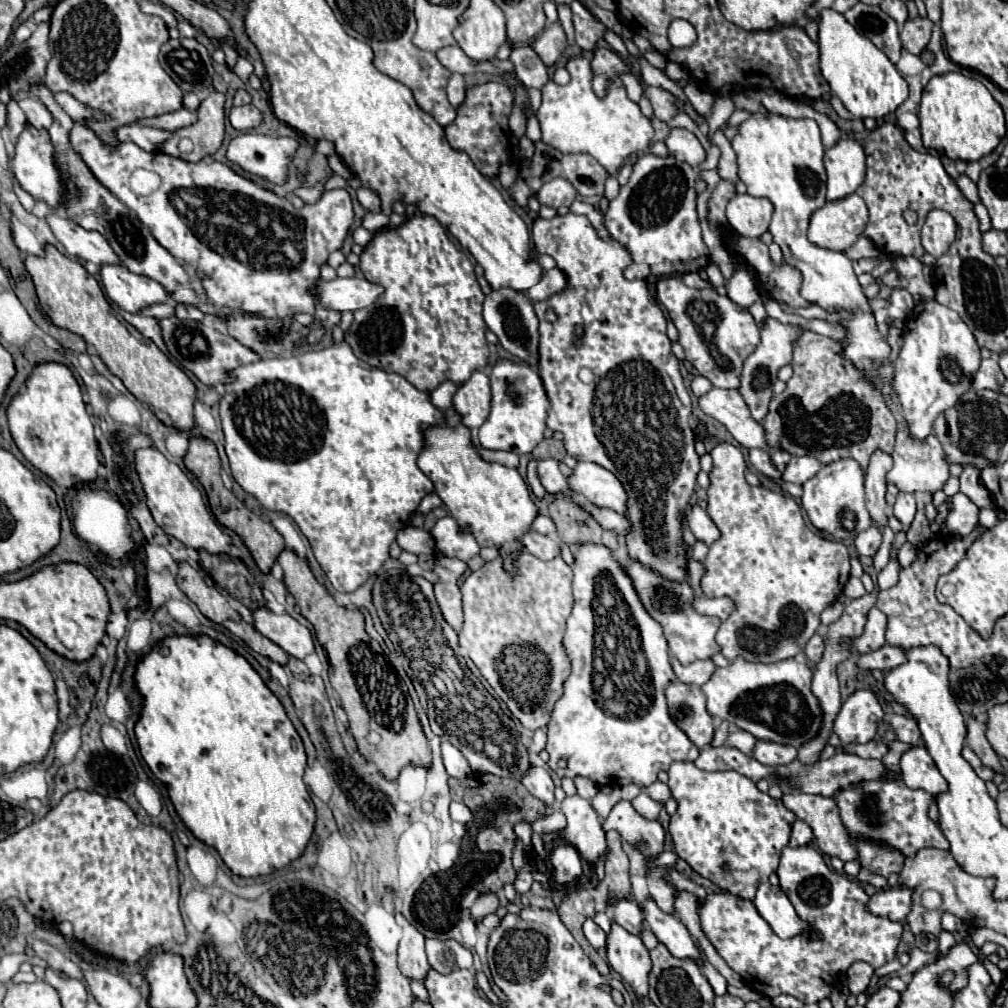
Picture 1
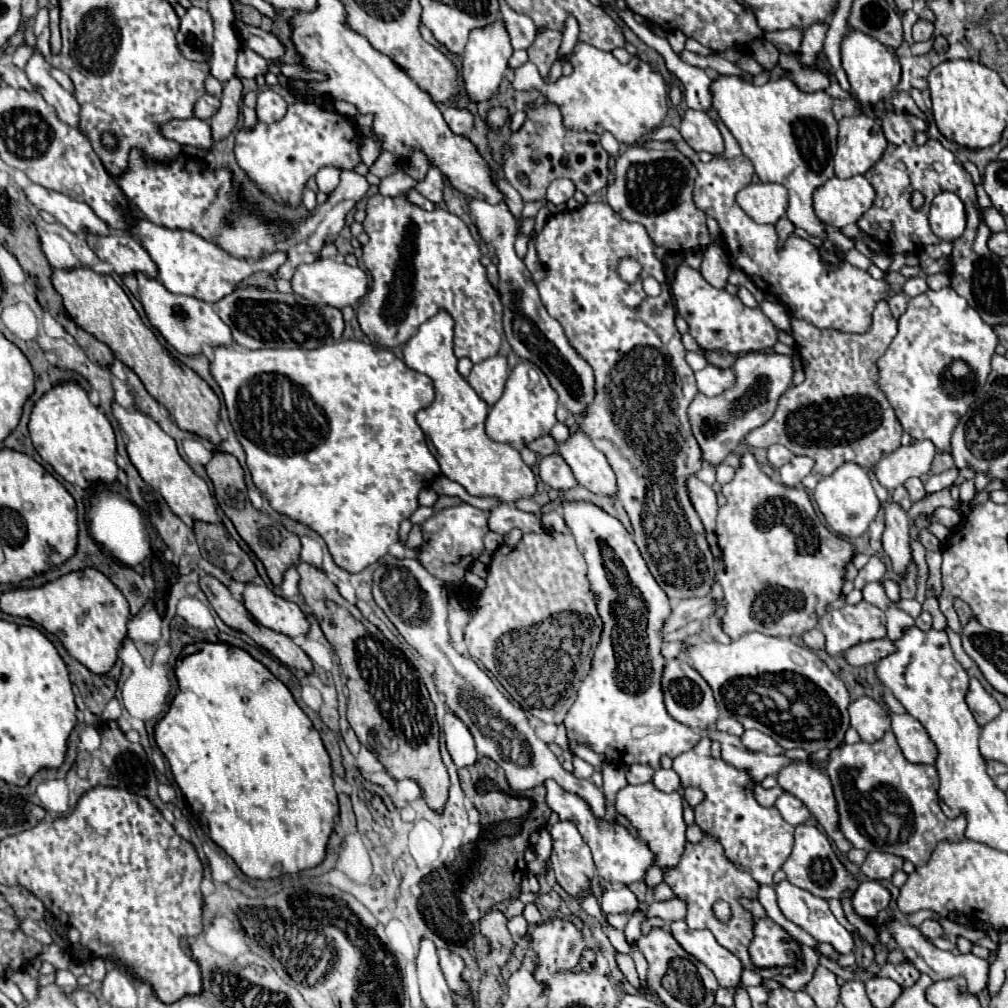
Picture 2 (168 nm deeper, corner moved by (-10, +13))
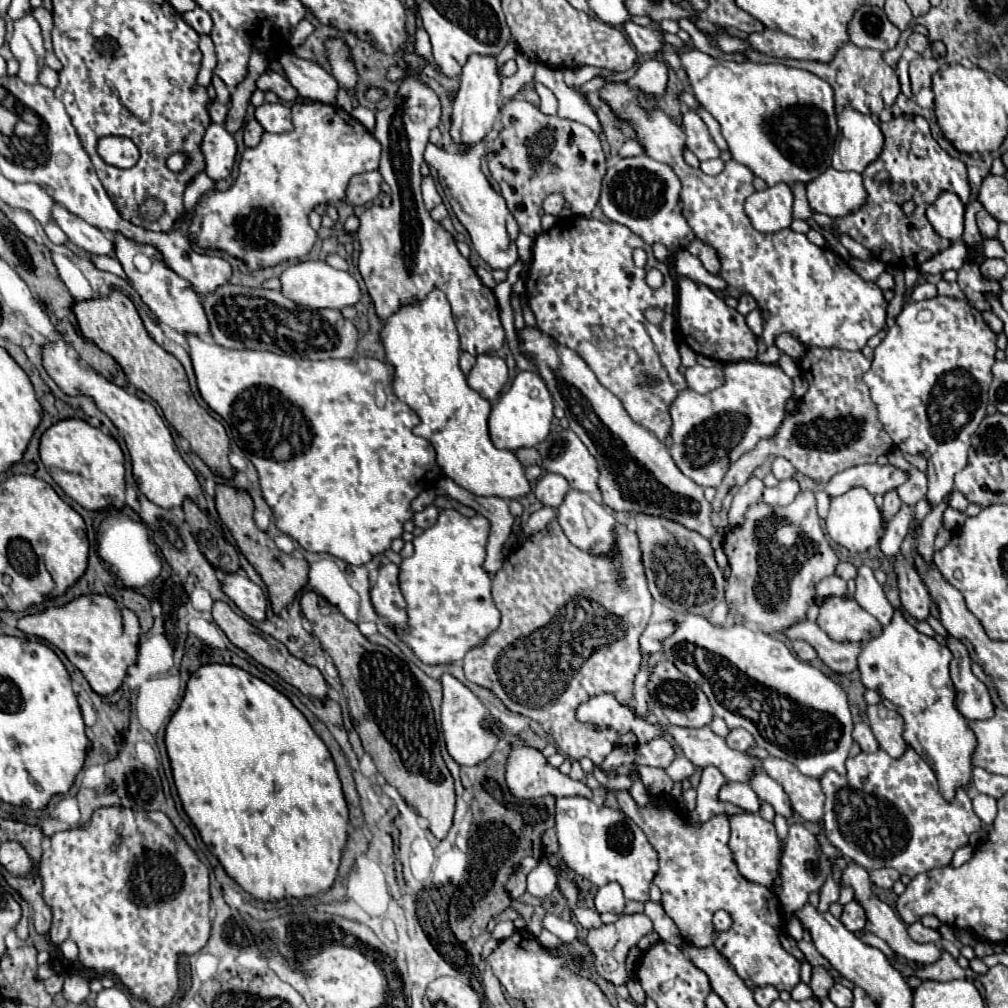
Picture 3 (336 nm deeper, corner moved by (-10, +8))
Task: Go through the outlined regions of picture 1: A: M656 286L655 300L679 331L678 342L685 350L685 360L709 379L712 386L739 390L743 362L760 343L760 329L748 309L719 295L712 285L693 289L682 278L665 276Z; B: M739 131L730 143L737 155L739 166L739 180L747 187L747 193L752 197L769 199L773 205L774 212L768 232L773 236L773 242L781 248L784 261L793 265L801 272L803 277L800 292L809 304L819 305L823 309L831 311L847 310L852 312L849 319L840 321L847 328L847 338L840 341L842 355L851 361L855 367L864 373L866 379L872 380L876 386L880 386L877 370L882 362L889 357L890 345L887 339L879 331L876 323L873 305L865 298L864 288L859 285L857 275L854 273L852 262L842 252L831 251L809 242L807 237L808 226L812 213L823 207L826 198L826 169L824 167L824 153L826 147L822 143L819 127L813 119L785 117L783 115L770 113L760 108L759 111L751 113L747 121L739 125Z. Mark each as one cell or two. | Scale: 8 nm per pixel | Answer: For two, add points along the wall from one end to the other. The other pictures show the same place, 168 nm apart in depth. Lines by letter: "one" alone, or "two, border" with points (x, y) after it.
A: one
B: one

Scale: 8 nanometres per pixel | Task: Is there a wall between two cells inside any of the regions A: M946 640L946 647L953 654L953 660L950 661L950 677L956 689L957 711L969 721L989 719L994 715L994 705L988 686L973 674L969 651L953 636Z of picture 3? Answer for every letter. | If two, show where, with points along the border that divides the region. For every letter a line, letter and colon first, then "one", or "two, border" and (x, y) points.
A: one

